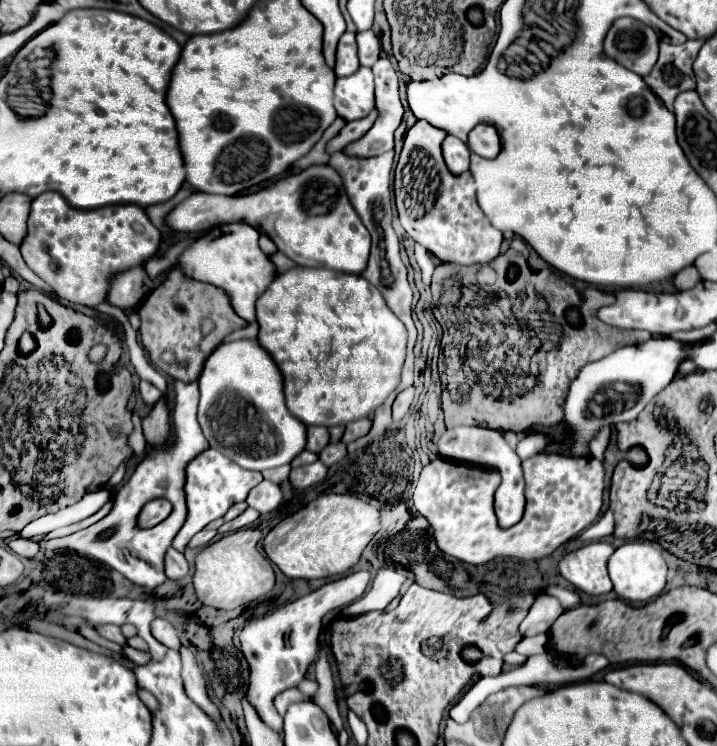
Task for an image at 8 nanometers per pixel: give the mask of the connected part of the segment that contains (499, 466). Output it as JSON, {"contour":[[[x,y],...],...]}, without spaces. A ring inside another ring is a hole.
{"contour":[[[458,426],[452,430],[446,430],[438,442],[440,456],[450,458],[450,460],[460,460],[460,462],[470,462],[470,464],[482,464],[496,468],[502,474],[502,484],[496,490],[496,502],[494,510],[498,516],[498,524],[502,528],[510,528],[522,520],[524,514],[524,476],[522,476],[522,466],[518,460],[518,454],[506,444],[502,438],[502,432],[496,430],[486,430],[486,428],[470,428],[470,426]]]}

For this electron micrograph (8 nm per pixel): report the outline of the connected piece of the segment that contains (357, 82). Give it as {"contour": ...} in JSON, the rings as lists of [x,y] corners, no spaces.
{"contour":[[[360,68],[356,74],[338,78],[334,88],[334,104],[344,120],[360,120],[374,110],[374,74]]]}

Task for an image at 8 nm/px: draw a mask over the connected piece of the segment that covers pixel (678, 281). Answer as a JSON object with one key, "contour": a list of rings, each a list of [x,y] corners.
{"contour":[[[688,266],[688,268],[684,268],[682,272],[678,272],[676,274],[676,278],[674,278],[674,284],[676,284],[676,288],[678,290],[686,290],[686,288],[692,288],[694,284],[698,284],[700,282],[700,276],[698,276],[698,270],[694,268],[694,266]]]}

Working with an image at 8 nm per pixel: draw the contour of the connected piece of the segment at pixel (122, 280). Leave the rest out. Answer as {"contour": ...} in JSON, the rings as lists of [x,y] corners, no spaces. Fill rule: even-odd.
{"contour":[[[142,266],[132,268],[130,272],[122,272],[112,280],[108,302],[118,308],[132,308],[140,304],[154,290],[154,286],[156,284],[148,278]]]}

